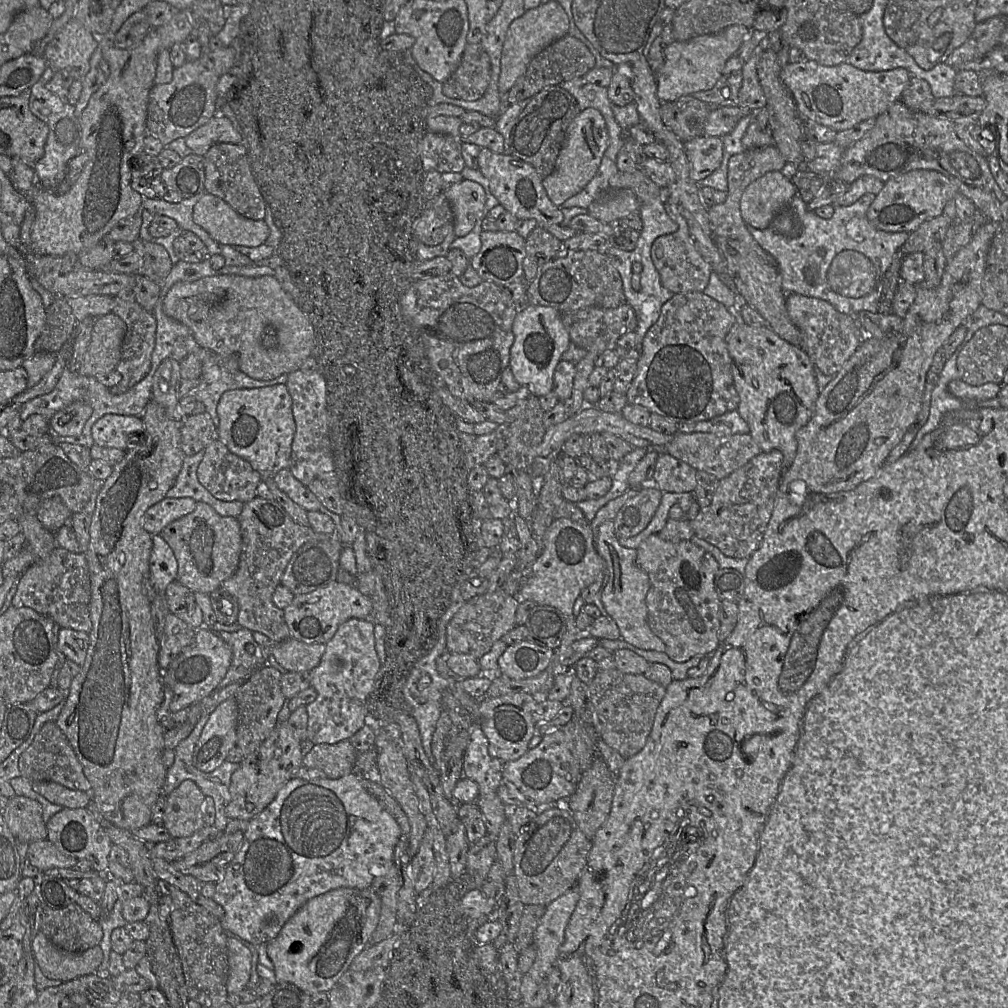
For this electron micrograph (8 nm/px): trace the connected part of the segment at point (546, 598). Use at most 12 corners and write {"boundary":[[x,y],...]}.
{"boundary":[[555,519],[516,595],[563,613],[582,634],[576,599],[606,569],[590,524]]}

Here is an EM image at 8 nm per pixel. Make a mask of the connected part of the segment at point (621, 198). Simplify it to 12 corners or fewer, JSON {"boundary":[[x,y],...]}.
{"boundary":[[630,189],[607,190],[587,214],[616,224],[638,212],[641,202]]}

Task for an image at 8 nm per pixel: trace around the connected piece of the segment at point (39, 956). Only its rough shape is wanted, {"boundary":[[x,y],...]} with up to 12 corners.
{"boundary":[[41,931],[32,952],[44,976],[62,982],[96,973],[99,945],[80,953]]}

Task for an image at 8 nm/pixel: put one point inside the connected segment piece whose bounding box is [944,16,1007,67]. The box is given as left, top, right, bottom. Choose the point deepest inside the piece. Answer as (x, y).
(985, 37)

